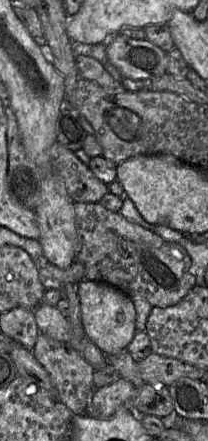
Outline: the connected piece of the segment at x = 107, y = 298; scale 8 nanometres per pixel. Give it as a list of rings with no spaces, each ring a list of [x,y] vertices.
[[[82,280],[77,284],[82,324],[88,339],[107,357],[127,349],[136,331],[136,311],[131,298],[118,289],[101,282]]]

